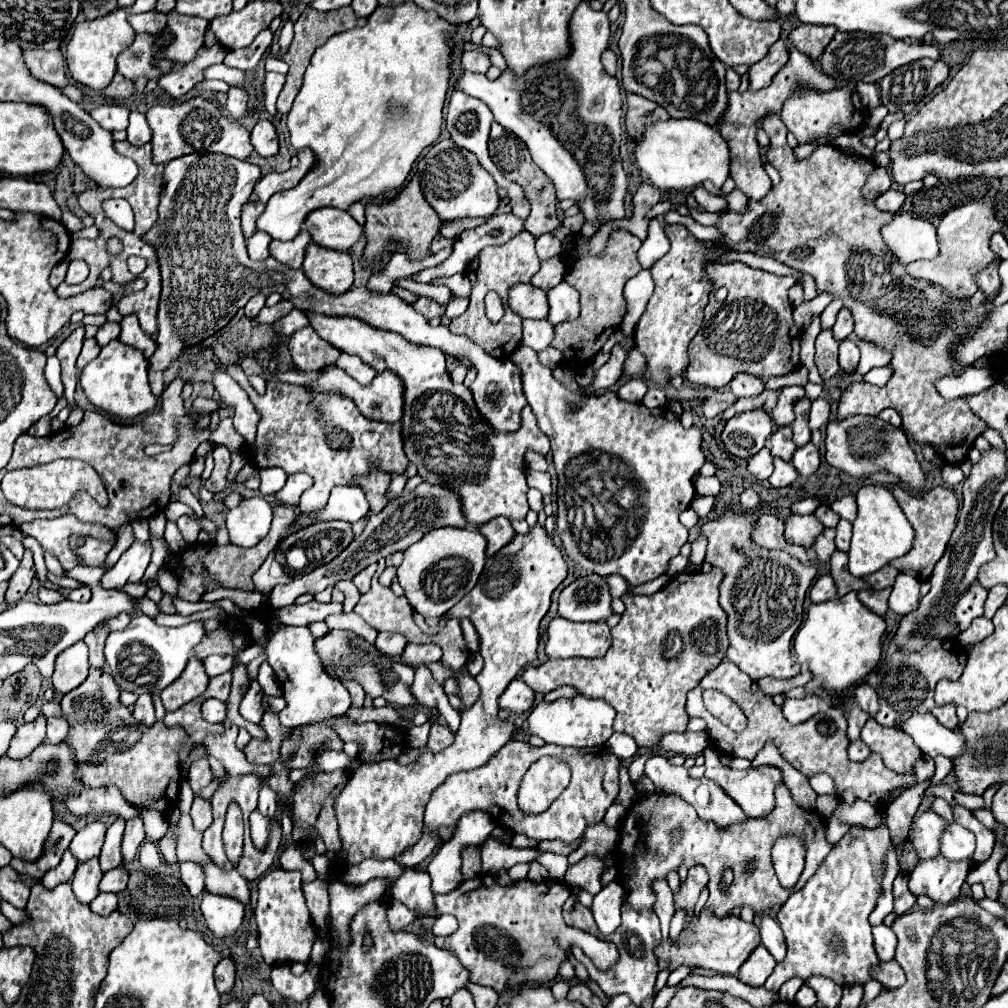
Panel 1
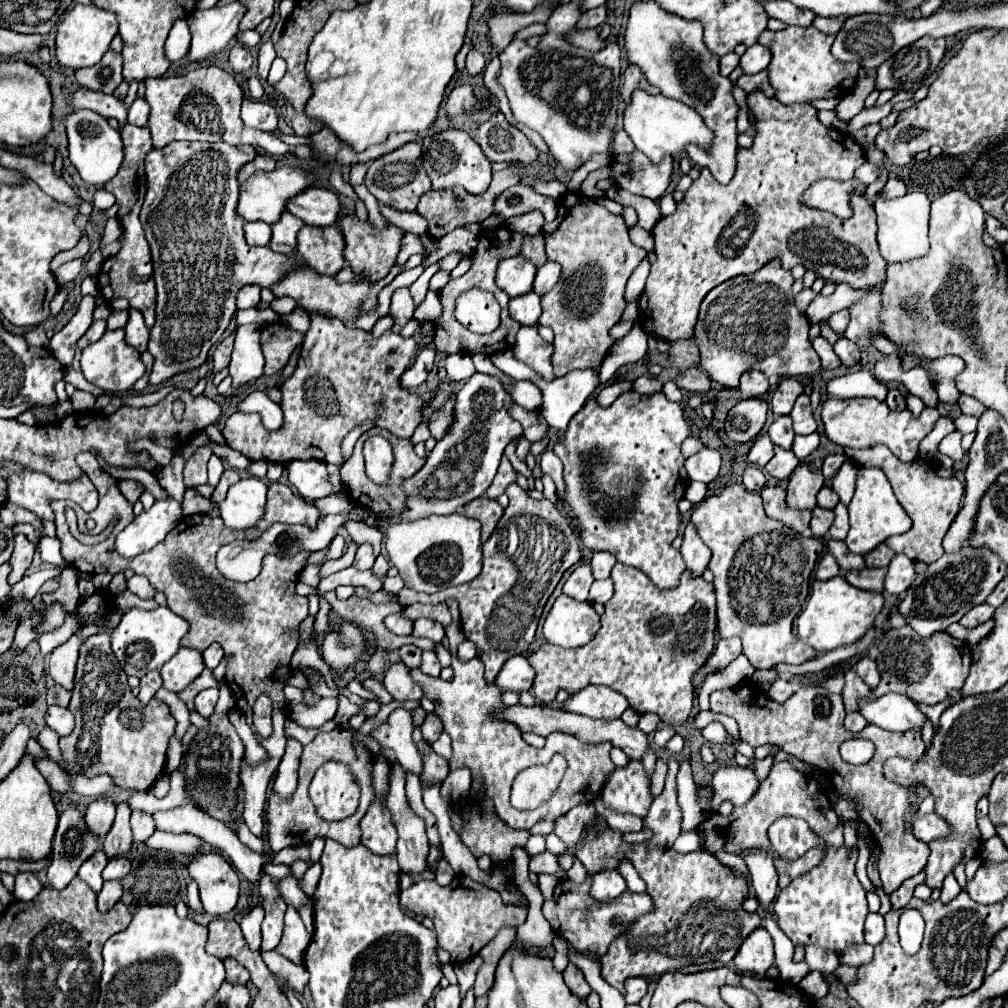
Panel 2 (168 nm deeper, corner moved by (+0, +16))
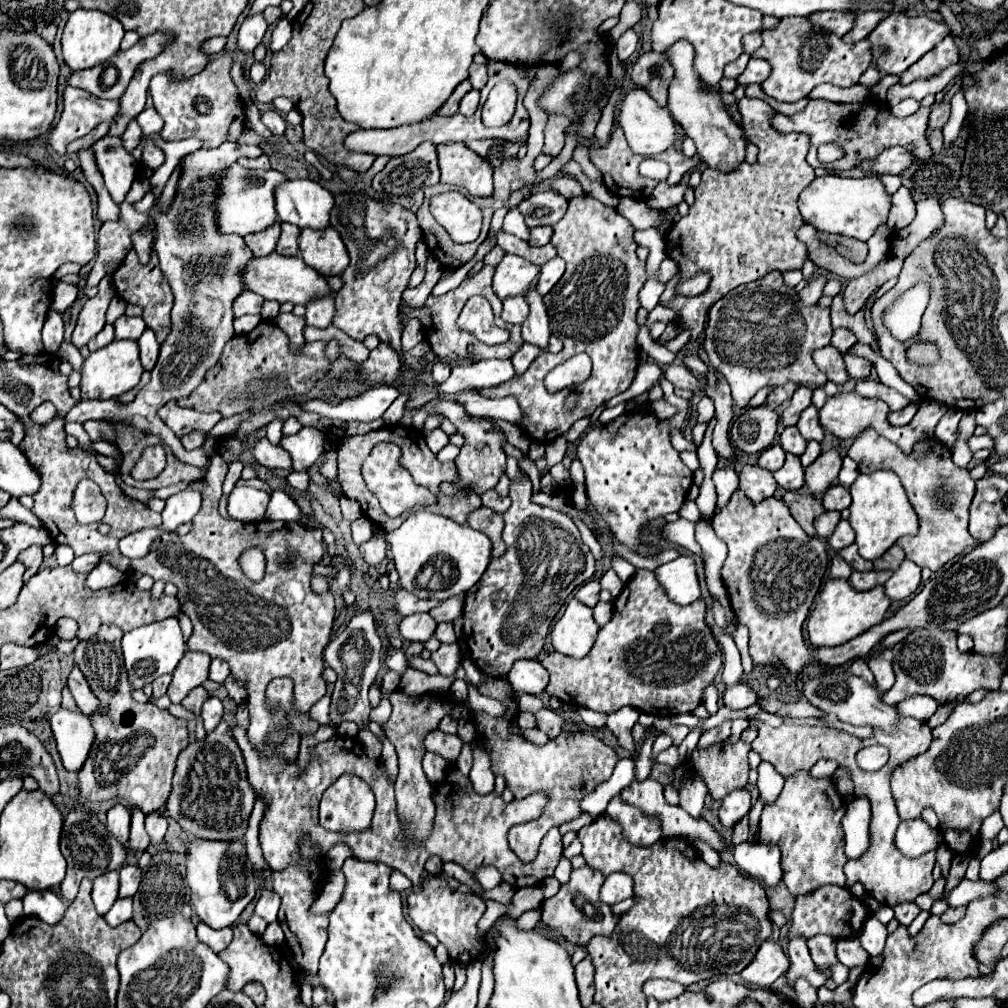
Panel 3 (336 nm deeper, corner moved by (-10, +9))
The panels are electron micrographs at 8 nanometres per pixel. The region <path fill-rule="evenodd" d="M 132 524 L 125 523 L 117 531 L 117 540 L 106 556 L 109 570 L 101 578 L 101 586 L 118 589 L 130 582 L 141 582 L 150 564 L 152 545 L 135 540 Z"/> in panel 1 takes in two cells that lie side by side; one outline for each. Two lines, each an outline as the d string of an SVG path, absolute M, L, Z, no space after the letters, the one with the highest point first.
M125 523L122 525L117 531L115 531L117 535L117 540L115 542L115 546L112 547L112 550L108 552L108 556L106 556L106 565L109 567L114 566L116 562L120 559L120 556L130 547L134 540L136 539L133 533L132 524Z
M134 540L134 543L120 556L114 566L101 578L101 586L106 589L118 589L130 582L141 582L142 576L150 564L152 545Z

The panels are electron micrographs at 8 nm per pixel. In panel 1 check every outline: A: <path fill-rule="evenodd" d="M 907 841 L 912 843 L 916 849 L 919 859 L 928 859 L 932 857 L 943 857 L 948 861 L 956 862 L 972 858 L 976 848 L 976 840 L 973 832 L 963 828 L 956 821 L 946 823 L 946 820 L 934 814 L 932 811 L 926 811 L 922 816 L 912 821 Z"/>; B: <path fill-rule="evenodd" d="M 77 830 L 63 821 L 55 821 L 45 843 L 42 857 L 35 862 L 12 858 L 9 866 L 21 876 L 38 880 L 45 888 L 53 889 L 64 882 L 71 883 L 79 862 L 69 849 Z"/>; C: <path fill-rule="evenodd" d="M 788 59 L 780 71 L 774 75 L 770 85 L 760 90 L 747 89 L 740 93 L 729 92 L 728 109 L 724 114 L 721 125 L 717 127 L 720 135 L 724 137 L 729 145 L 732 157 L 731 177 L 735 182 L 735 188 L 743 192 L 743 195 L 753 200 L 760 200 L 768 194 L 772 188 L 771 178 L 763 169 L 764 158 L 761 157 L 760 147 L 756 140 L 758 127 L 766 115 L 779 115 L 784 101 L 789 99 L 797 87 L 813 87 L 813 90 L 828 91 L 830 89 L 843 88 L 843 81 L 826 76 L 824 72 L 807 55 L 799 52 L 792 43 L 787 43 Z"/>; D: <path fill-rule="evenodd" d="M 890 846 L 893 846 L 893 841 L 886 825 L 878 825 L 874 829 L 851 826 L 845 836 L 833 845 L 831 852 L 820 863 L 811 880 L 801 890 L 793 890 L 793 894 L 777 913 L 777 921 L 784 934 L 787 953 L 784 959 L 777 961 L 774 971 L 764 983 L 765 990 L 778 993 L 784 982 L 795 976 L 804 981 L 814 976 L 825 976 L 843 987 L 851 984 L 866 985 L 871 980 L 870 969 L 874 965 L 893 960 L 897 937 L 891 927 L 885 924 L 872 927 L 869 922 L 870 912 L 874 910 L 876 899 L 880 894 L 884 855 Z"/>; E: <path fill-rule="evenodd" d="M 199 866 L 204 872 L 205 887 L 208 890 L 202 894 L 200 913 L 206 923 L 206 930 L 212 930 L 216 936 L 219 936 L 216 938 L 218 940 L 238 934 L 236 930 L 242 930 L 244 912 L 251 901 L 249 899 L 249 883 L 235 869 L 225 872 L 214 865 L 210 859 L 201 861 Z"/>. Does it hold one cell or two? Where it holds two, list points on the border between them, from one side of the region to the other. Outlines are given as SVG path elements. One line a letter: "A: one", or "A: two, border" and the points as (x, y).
A: two, border (947, 823), (939, 836), (938, 850), (940, 856)
B: two, border (68, 848), (61, 855), (59, 862), (41, 878), (41, 881)
C: one
D: two, border (872, 927), (873, 950), (880, 961)
E: two, border (208, 891), (234, 897), (246, 907)

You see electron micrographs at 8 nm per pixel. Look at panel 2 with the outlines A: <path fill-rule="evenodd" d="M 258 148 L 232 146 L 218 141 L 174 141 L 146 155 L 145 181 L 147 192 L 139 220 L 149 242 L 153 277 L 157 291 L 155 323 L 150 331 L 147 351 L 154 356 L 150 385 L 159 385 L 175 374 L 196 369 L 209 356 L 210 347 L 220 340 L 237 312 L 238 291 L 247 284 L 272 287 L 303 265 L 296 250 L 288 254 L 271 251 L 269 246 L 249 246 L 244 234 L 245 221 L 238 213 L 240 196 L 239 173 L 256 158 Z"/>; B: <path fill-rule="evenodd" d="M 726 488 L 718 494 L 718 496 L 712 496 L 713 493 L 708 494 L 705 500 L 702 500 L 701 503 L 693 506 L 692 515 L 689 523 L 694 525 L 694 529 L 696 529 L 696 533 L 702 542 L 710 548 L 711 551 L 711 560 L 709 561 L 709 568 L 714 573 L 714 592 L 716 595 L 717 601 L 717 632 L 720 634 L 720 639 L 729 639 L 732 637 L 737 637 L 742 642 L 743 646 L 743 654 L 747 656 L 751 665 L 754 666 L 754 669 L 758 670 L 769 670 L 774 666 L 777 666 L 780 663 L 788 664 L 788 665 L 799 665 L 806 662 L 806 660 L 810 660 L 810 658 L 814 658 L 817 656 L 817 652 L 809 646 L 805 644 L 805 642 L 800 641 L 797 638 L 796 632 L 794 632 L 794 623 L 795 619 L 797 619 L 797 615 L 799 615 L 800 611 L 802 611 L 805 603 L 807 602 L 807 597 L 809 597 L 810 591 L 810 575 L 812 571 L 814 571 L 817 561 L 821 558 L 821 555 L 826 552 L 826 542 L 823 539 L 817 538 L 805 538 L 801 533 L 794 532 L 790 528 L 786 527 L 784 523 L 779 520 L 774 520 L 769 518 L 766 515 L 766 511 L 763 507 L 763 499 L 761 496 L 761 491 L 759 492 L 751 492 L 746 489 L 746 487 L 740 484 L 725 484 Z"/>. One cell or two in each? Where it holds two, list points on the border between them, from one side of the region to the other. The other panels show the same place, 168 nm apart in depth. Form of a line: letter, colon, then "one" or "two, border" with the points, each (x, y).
A: one
B: one

